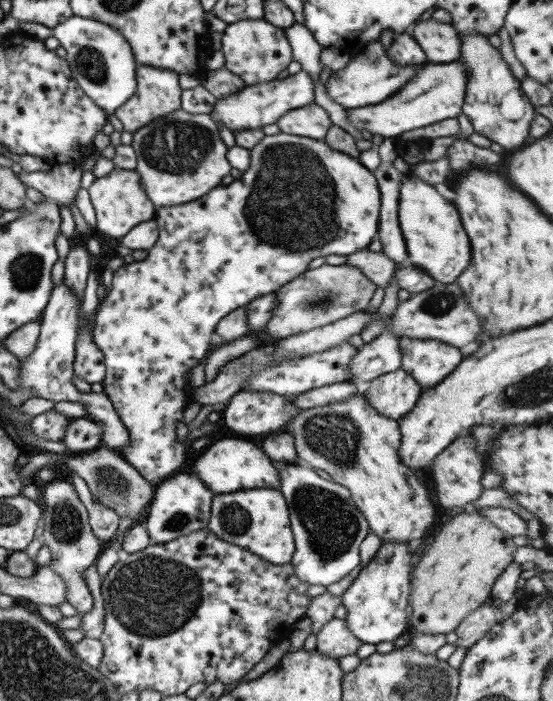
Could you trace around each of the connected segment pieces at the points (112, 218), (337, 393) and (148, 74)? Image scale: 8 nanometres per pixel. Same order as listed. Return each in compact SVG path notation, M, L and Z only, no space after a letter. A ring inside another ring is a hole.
M114 168L108 175L96 178L87 190L96 212L96 230L112 238L119 240L134 226L155 218L156 208L146 196L136 170Z
M346 381L308 390L308 392L304 392L304 394L298 394L298 396L292 397L291 400L296 407L304 410L328 406L328 404L334 404L334 402L348 400L348 398L352 398L354 394L357 394L356 385L354 385L354 382Z
M137 65L137 90L114 114L122 122L124 131L135 132L142 126L150 124L156 118L168 116L181 108L183 90L179 86L179 74L172 70L154 68L154 66Z

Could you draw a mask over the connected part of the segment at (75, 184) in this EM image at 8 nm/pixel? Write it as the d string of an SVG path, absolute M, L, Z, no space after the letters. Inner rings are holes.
M60 164L49 171L22 171L18 177L25 185L39 190L48 201L70 206L80 190L82 171L76 164Z

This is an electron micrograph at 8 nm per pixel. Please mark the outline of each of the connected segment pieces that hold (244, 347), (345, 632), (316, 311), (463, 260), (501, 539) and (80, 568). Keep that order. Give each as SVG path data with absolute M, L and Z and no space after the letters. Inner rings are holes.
M244 335L240 338L222 344L221 347L215 350L208 358L205 366L205 376L207 382L212 382L217 376L219 369L228 361L233 360L242 354L249 352L258 347L257 342L252 336Z
M334 617L317 632L315 650L324 656L339 659L348 654L356 654L361 644L362 640L350 632L346 619Z
M325 263L318 268L305 270L276 290L278 302L272 312L272 318L269 318L264 326L265 332L278 341L342 320L355 312L365 310L376 288L376 284L359 268L348 263Z
M408 173L400 185L398 199L399 226L406 244L409 264L421 268L435 282L452 284L470 264L470 240L460 224L460 214L435 186Z
M468 509L453 514L428 548L417 557L410 577L410 600L408 601L408 634L448 634L456 630L458 625L473 610L489 602L490 591L498 577L513 562L516 544L510 534L494 526L480 512Z
M58 476L48 483L43 495L44 509L44 541L52 552L50 568L66 582L67 601L82 615L92 610L94 598L89 586L84 581L83 573L95 565L101 553L102 543L94 535L88 522L88 510L82 505L80 498L69 476Z

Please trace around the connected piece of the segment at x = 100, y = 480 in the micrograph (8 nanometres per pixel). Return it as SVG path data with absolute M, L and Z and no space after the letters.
M102 446L92 452L79 454L71 457L59 456L52 452L36 453L30 456L30 463L20 468L20 475L24 478L33 478L46 466L57 464L66 467L67 474L75 473L87 484L92 497L99 503L114 509L118 513L118 518L128 516L134 524L139 524L147 514L147 509L153 500L155 488L150 482L142 477L126 460L113 452L113 449Z

